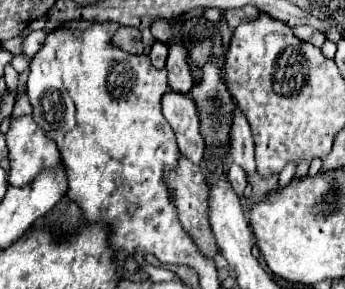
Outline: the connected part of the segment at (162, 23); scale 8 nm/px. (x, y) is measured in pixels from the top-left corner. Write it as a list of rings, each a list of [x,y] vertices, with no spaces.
[[[158,18],[158,20],[152,24],[152,34],[154,34],[156,40],[168,44],[168,40],[170,40],[170,20],[160,20],[160,18]]]

